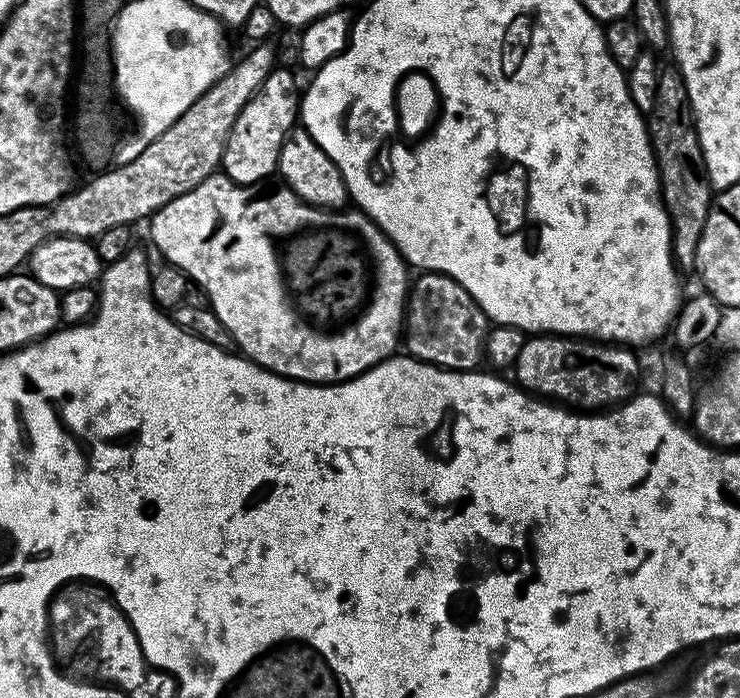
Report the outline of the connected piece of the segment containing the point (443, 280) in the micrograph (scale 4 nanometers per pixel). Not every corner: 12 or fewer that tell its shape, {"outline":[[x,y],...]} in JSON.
{"outline":[[417,275],[407,351],[459,369],[460,283]]}

